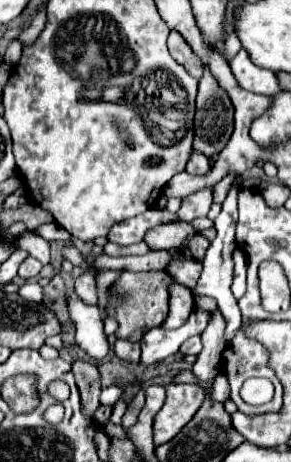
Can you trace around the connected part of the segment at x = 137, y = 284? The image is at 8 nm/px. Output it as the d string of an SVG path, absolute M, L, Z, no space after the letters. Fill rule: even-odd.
M125 270L121 274L121 278L117 280L117 286L125 286L125 290L133 290L133 298L129 298L129 302L125 302L125 306L117 306L117 312L107 312L107 318L115 318L119 322L119 330L117 330L117 338L129 338L139 342L145 334L147 328L155 328L159 326L165 318L167 318L167 310L169 310L169 294L165 290L165 272L157 270L157 272L129 272Z

